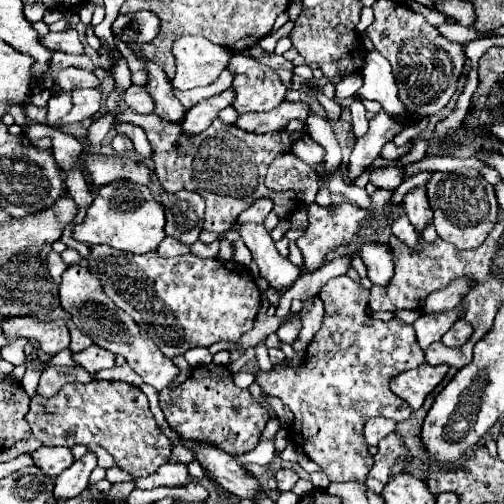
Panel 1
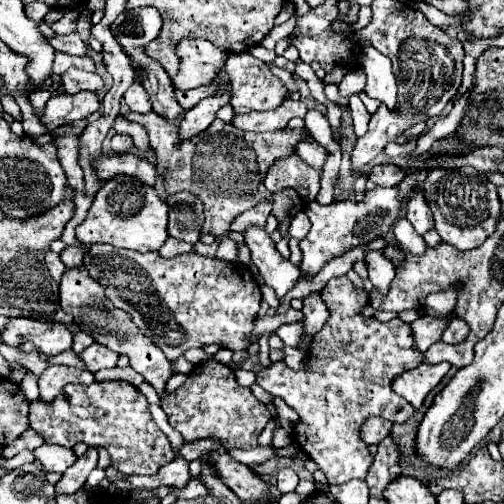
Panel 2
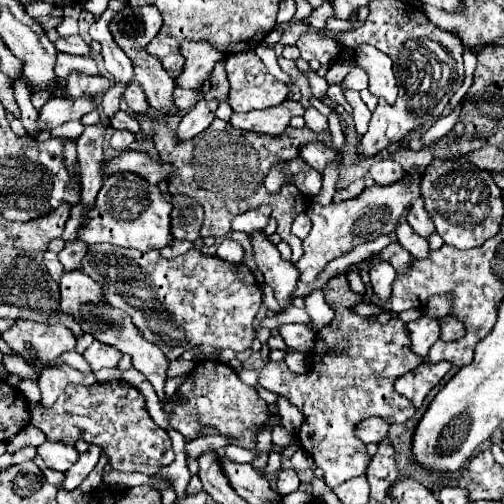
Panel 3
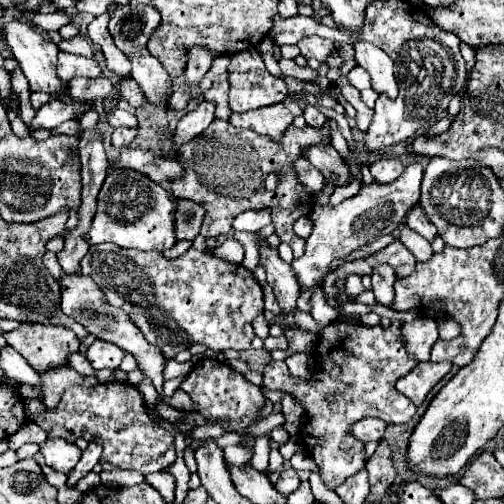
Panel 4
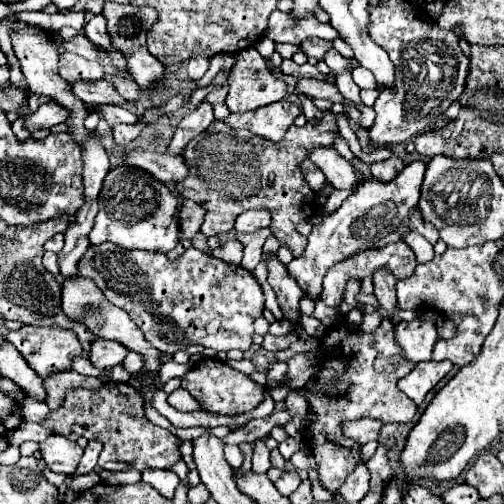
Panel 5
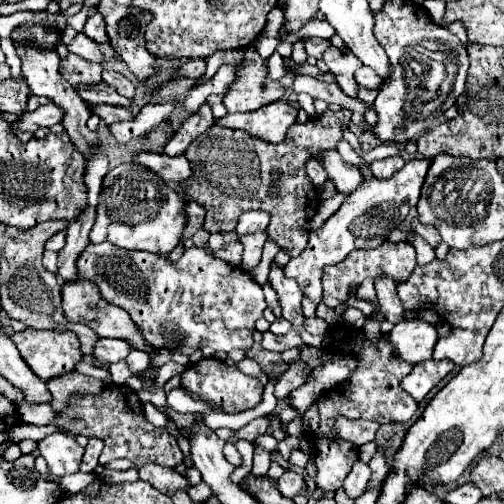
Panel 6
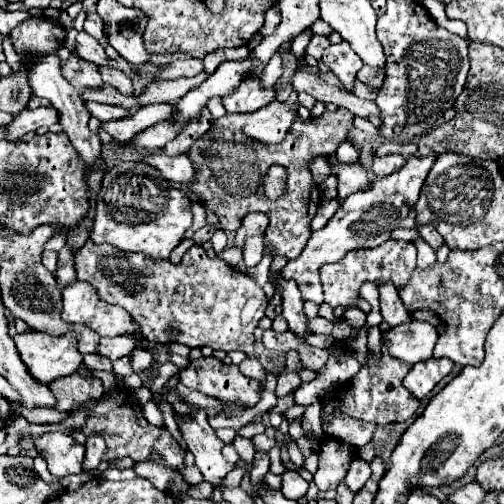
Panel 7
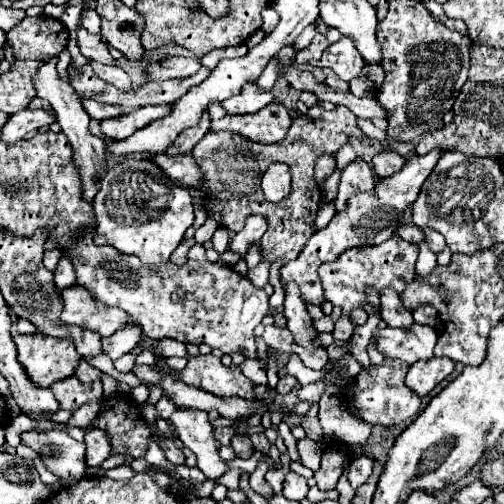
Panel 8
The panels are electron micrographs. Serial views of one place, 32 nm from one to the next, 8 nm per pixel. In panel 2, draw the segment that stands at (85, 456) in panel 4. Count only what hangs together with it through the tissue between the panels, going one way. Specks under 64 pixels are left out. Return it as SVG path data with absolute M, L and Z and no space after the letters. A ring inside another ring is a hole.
M88 448L86 454L82 458L78 458L68 468L68 472L62 474L62 478L56 484L56 494L70 496L70 494L76 494L78 490L82 490L84 484L86 484L88 474L96 468L96 462L98 462L98 452L94 448Z

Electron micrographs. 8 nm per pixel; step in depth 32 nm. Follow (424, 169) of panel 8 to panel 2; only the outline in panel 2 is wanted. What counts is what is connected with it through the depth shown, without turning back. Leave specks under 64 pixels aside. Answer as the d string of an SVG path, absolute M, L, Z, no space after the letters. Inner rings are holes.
M376 186L372 192L366 192L366 202L334 202L330 206L320 206L318 202L308 204L308 210L316 210L316 218L310 218L312 228L306 238L300 240L300 250L304 254L304 266L316 268L316 272L334 256L344 254L350 248L372 242L376 236L388 232L396 218L400 216L400 208L406 198L398 198L398 188L380 188Z

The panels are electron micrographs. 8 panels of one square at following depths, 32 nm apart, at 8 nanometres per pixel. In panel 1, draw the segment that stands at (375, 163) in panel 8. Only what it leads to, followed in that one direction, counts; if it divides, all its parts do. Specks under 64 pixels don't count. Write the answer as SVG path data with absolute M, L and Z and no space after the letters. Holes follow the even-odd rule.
M384 166L384 168L376 168L370 174L370 182L376 188L384 188L384 190L396 190L404 180L404 170L398 166Z

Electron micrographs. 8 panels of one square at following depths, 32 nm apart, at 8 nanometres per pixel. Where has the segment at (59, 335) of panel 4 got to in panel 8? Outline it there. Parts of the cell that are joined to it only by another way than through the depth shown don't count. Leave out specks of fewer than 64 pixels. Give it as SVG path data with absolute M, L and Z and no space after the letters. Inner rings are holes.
M16 334L14 344L18 348L18 360L24 364L24 370L32 378L32 382L40 388L52 386L56 380L64 380L74 374L82 356L76 352L72 338L54 338L46 334Z

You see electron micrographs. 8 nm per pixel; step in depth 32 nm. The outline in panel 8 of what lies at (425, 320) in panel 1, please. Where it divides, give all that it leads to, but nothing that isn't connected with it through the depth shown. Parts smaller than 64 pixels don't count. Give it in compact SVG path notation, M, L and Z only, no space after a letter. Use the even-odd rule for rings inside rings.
M414 322L410 330L384 328L378 336L378 350L384 356L404 360L406 364L414 364L418 360L430 360L434 356L436 340L436 328Z

